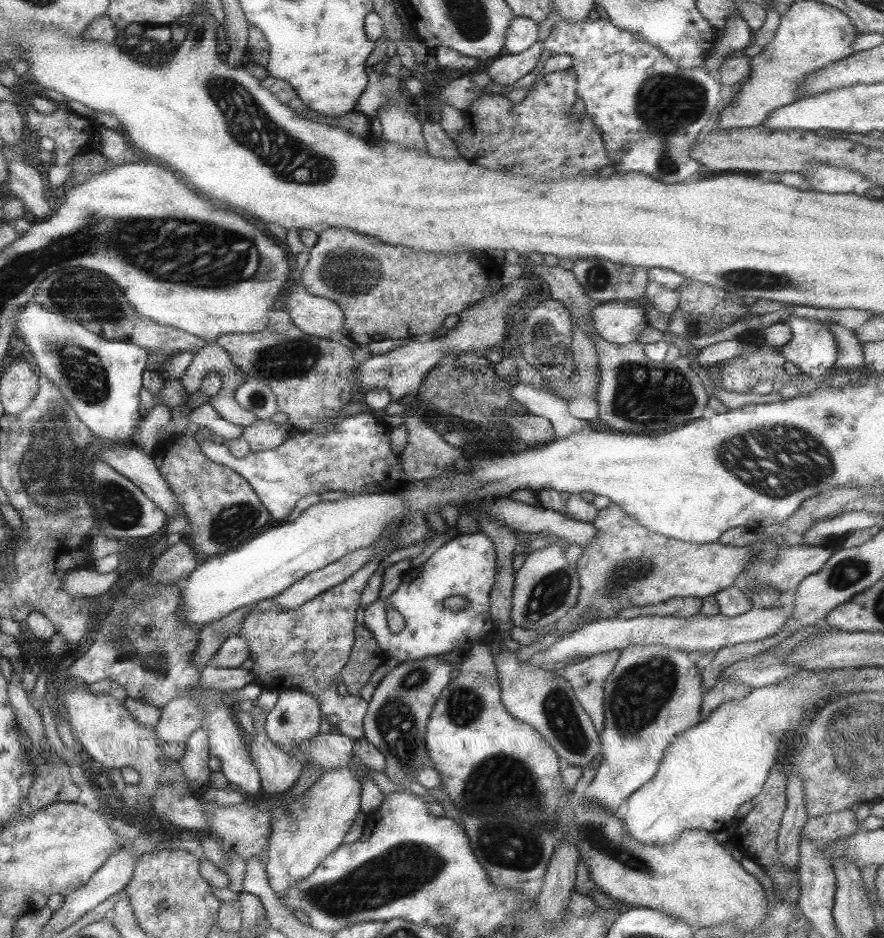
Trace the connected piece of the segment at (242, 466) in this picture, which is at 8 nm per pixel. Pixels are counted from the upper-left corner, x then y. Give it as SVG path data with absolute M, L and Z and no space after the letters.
M364 411L361 413L356 413L353 416L350 415L344 420L340 420L338 424L334 424L334 426L330 426L326 432L322 432L322 434L316 434L316 433L310 433L310 432L297 432L294 431L293 435L290 436L289 439L286 439L280 446L277 446L276 448L273 448L272 450L262 450L260 452L249 452L244 458L236 458L235 456L232 456L232 453L229 451L229 448L224 444L218 444L210 439L205 440L198 440L199 445L201 446L201 451L206 455L206 458L208 460L211 460L212 462L215 462L216 464L220 464L222 466L226 466L228 468L231 468L234 472L238 473L250 486L254 489L254 492L257 494L257 497L260 499L260 502L266 507L266 510L270 513L270 516L274 518L274 520L282 520L283 523L284 518L288 516L292 509L296 506L296 503L303 499L304 497L307 497L308 495L321 495L325 492L352 492L355 494L360 495L367 495L367 494L380 494L384 492L391 492L396 491L402 483L406 482L408 480L406 473L401 469L401 464L399 461L399 455L398 453L395 453L391 449L390 439L389 439L389 428L381 422L378 415L369 412Z

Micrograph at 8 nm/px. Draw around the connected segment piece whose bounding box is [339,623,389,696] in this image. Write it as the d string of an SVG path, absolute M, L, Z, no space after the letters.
M356 623L355 642L348 663L342 668L339 678L348 688L349 695L360 696L360 690L368 684L368 679L389 659L378 647L372 634Z

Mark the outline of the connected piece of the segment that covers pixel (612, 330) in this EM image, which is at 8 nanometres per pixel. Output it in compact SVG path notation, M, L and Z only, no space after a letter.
M638 301L598 303L591 309L591 323L604 340L623 345L636 341L647 327L646 311Z

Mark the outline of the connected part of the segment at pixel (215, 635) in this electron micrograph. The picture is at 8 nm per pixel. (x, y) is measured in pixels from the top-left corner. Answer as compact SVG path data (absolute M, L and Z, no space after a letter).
M257 602L247 607L239 608L228 616L200 629L200 640L198 640L198 646L196 646L196 652L194 652L194 661L196 661L198 673L201 673L211 663L216 652L218 652L218 648L221 648L222 644L230 636L237 635L240 632L244 616L256 605Z

